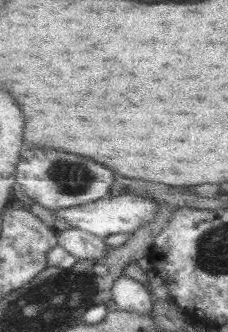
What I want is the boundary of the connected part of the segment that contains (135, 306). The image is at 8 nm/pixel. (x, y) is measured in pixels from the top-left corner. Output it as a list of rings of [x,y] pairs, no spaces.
[[[122,275],[114,282],[112,293],[118,308],[129,312],[153,315],[153,295],[141,282]]]

